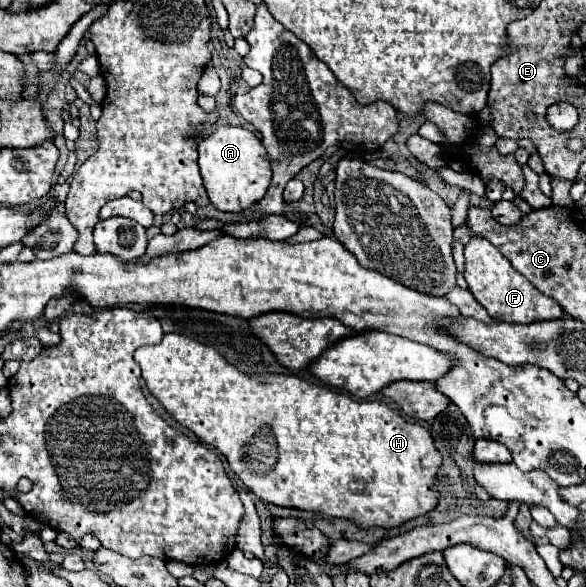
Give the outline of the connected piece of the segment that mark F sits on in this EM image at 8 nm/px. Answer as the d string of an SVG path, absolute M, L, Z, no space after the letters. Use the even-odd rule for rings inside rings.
M473 236L465 244L465 272L463 272L469 292L475 300L489 312L495 320L505 320L511 324L531 324L541 320L557 320L563 316L561 306L549 296L541 294L521 272L517 272L511 262L483 236Z

